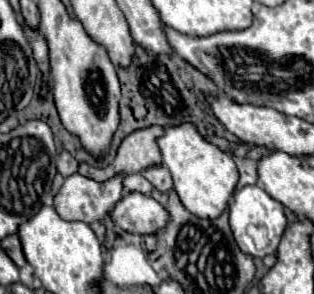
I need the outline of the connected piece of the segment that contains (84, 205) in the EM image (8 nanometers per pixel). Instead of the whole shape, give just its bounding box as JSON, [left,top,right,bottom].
[54,172,124,224]

